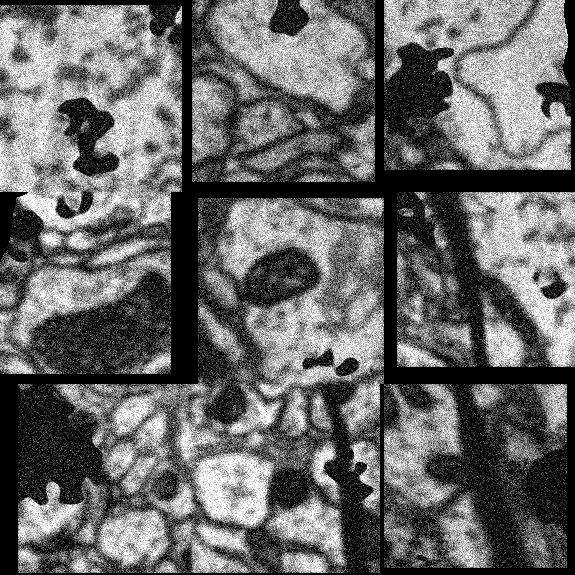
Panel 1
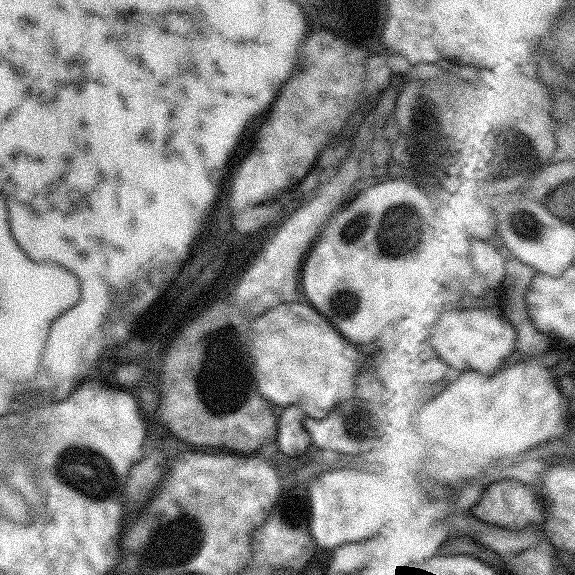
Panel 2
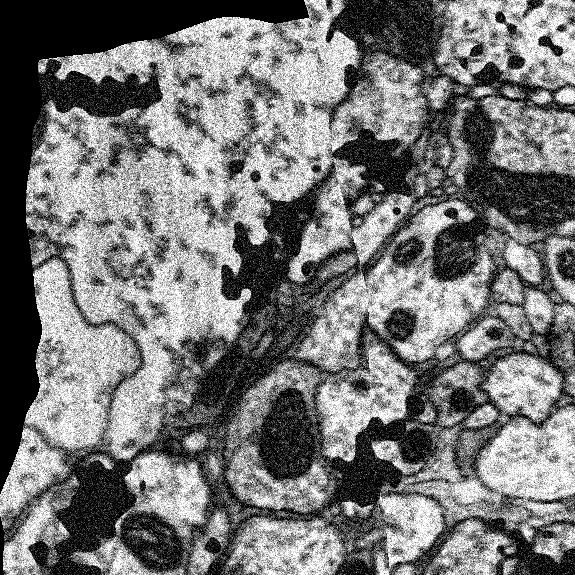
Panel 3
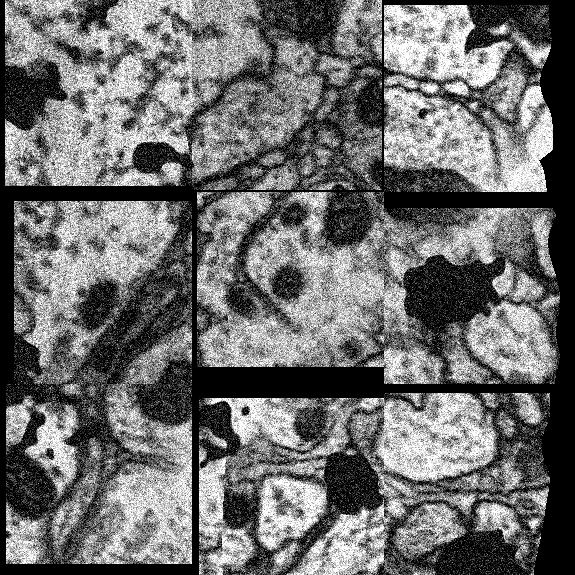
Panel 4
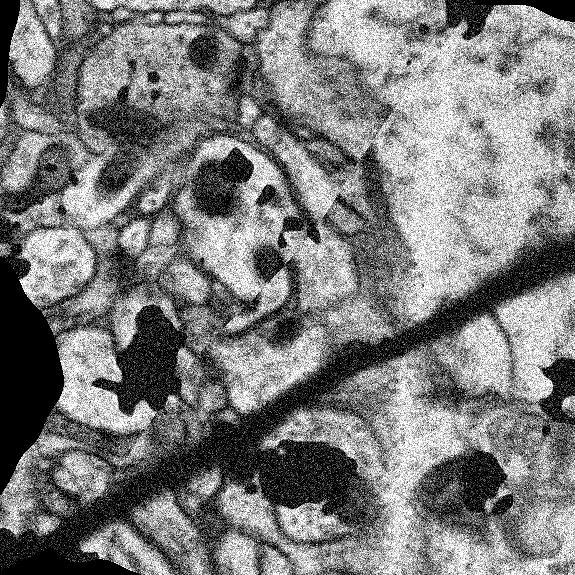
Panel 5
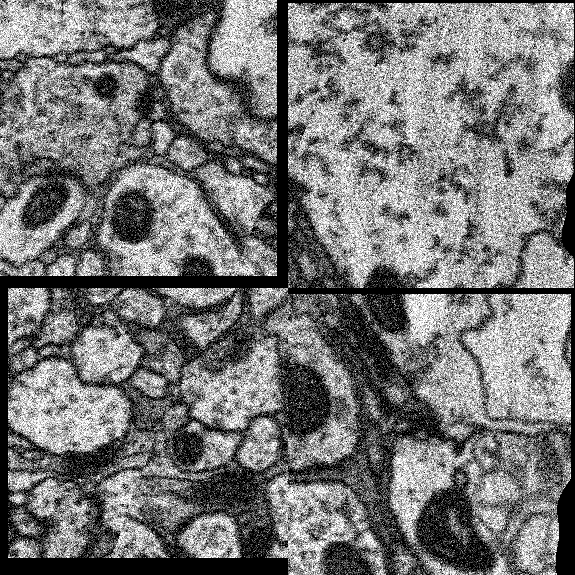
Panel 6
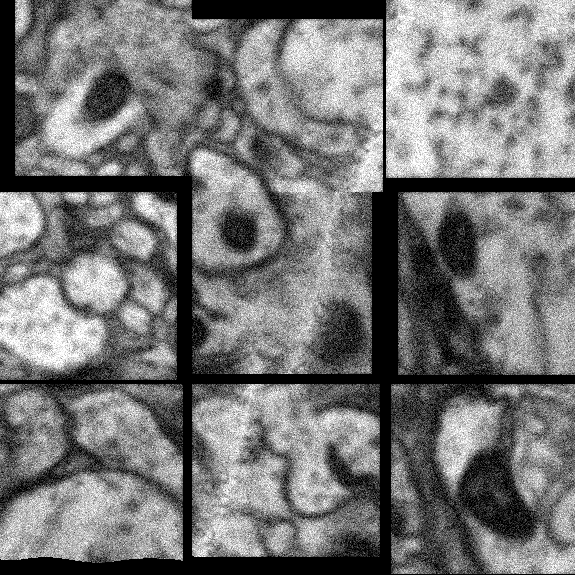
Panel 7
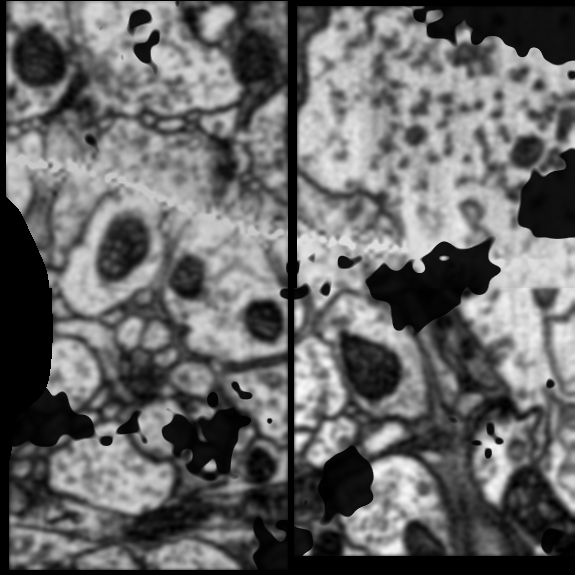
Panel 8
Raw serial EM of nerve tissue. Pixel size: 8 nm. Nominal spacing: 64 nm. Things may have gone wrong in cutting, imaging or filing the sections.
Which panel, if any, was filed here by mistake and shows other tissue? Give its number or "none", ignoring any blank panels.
none

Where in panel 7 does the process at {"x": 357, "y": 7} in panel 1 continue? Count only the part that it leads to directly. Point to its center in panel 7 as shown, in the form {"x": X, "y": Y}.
{"x": 121, "y": 340}

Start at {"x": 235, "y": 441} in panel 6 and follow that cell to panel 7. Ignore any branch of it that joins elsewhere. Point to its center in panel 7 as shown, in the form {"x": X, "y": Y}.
{"x": 199, "y": 333}

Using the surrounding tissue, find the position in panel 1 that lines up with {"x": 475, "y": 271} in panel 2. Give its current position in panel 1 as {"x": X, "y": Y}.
{"x": 133, "y": 470}

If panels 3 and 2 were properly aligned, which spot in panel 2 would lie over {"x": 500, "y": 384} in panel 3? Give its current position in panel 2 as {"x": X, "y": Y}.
{"x": 447, "y": 339}

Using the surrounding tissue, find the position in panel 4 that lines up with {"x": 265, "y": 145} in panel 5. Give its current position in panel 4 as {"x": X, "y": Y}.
{"x": 303, "y": 182}

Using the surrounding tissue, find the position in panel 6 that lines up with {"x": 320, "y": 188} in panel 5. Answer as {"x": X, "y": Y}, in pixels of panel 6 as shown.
{"x": 238, "y": 194}

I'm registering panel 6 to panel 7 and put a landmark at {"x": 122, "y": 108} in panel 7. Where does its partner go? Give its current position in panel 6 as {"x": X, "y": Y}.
{"x": 68, "y": 203}

